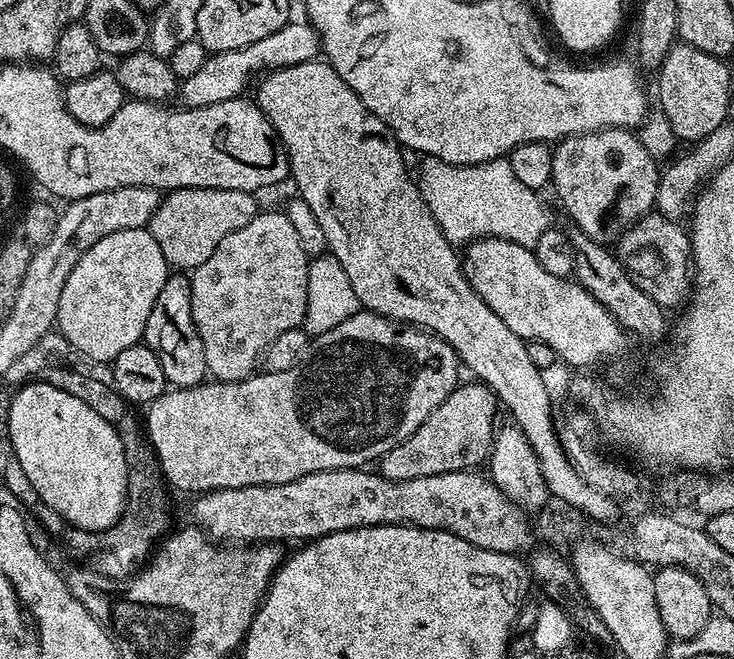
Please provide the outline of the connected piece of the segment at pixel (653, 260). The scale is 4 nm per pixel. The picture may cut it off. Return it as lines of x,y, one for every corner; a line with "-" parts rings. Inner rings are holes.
659,214
646,215
637,224
631,224
623,236
615,241
614,251
620,257
620,265
630,274
634,286
638,286
638,290
642,290
642,294
649,296
658,307
671,310
671,308
678,307
679,309
687,305
694,287
694,269
692,267
692,242
683,223

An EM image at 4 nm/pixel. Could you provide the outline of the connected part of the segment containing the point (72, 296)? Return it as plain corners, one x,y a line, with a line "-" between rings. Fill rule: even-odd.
147,228
106,234
106,238
102,238
102,242
94,242
94,246
78,258
74,270
70,270
66,286
62,286
62,298
58,298
55,327
89,361
111,365
122,350
130,350
130,346
143,341
146,318
150,318
150,310
154,310
154,301
158,299
162,286
166,286
169,275
170,265

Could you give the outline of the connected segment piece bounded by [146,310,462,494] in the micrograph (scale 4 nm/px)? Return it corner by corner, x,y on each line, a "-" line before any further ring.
361,310
341,322
332,330
317,335
311,341
310,347
304,359
298,361
290,370
281,372
261,371
253,374
247,380
222,380
219,382
205,382
193,388
172,388
165,390
156,401
147,405
148,424
146,423
146,435
152,449
156,451
156,456
160,459
160,472
163,479
169,485
181,488
184,492
191,494
203,494
215,492
218,488
245,488
246,486
258,486
259,484
285,484
294,482
306,474
315,472
325,472
335,468
359,468
368,466
371,462
379,461
381,456
385,456
394,446
406,442
438,406
453,390
461,383
462,365
458,354
450,347
441,336
433,336
431,332
426,332
422,328
415,326
405,326
399,320
391,320
385,316
380,316
377,312

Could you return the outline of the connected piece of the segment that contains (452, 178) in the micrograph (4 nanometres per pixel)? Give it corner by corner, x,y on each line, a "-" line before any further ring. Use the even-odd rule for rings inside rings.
431,158
423,163
420,176
418,172
420,193
430,206
430,214
434,214
434,222
453,246
467,246
483,236
493,236
535,249
538,238
546,234
550,226
547,206
536,197
537,189
518,182
506,158
470,166

